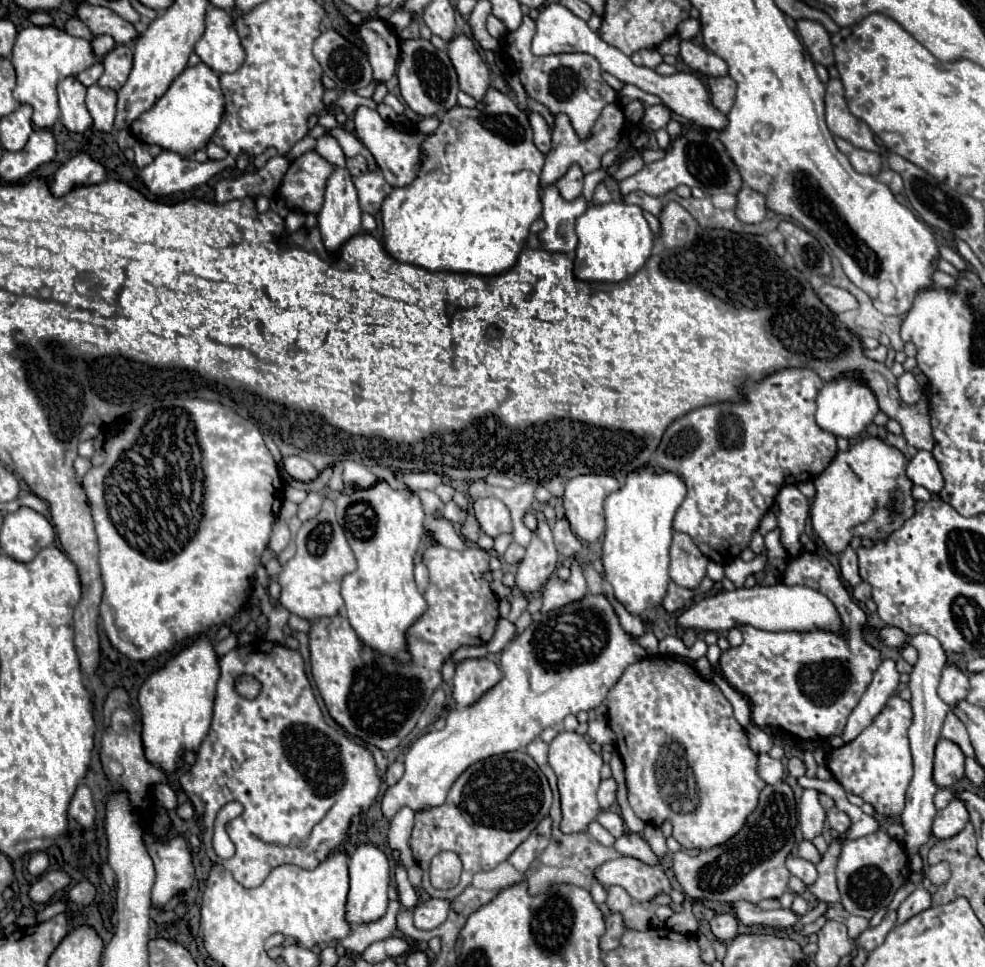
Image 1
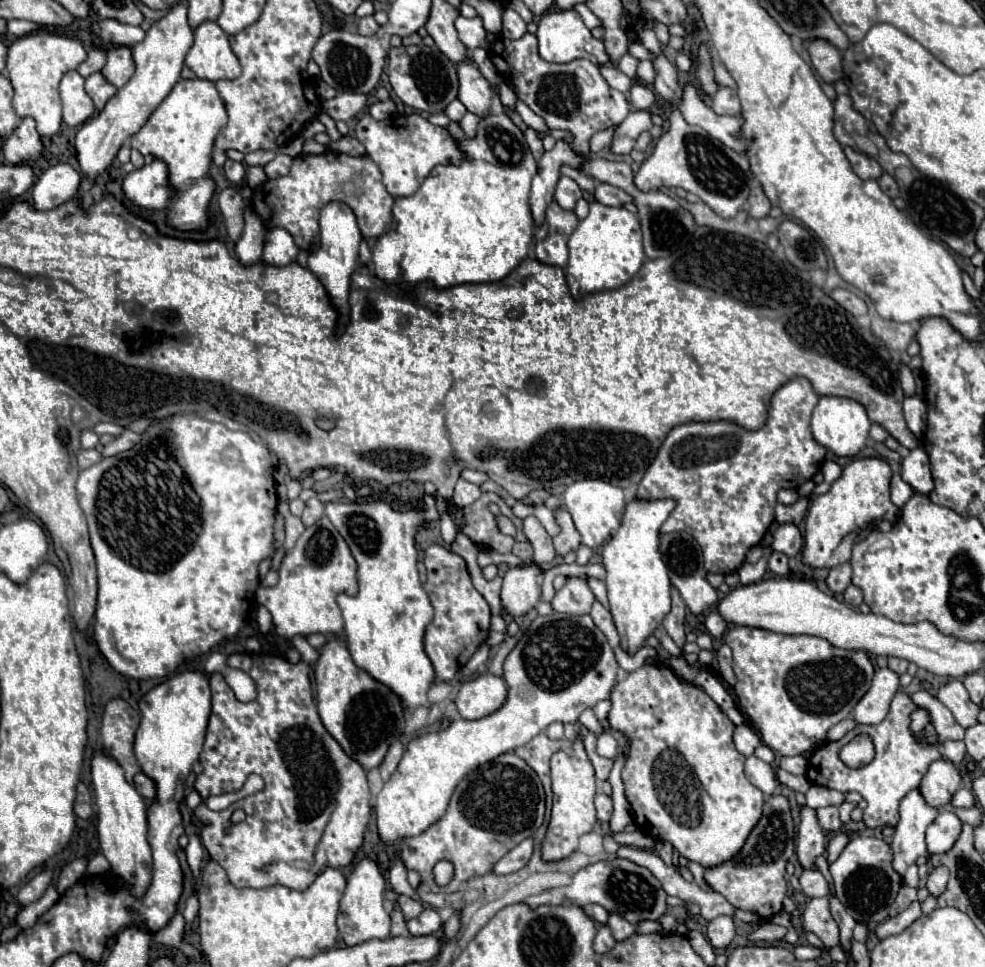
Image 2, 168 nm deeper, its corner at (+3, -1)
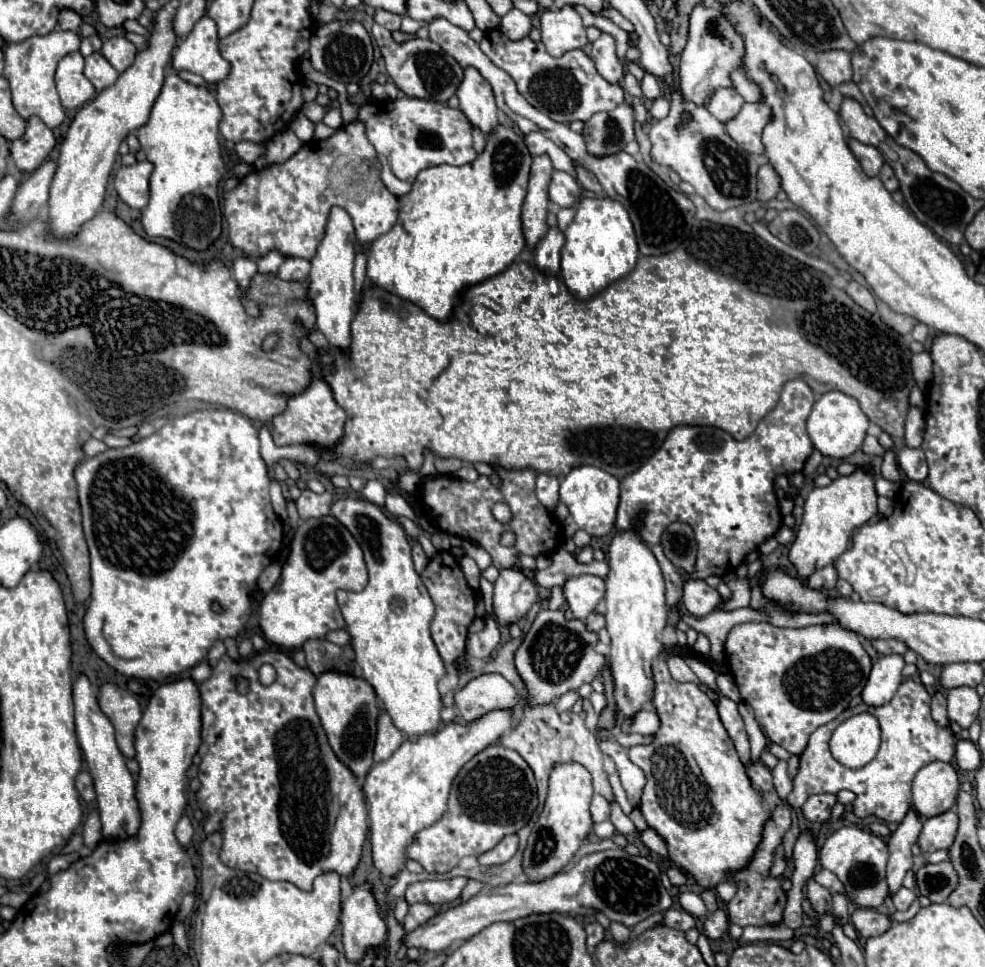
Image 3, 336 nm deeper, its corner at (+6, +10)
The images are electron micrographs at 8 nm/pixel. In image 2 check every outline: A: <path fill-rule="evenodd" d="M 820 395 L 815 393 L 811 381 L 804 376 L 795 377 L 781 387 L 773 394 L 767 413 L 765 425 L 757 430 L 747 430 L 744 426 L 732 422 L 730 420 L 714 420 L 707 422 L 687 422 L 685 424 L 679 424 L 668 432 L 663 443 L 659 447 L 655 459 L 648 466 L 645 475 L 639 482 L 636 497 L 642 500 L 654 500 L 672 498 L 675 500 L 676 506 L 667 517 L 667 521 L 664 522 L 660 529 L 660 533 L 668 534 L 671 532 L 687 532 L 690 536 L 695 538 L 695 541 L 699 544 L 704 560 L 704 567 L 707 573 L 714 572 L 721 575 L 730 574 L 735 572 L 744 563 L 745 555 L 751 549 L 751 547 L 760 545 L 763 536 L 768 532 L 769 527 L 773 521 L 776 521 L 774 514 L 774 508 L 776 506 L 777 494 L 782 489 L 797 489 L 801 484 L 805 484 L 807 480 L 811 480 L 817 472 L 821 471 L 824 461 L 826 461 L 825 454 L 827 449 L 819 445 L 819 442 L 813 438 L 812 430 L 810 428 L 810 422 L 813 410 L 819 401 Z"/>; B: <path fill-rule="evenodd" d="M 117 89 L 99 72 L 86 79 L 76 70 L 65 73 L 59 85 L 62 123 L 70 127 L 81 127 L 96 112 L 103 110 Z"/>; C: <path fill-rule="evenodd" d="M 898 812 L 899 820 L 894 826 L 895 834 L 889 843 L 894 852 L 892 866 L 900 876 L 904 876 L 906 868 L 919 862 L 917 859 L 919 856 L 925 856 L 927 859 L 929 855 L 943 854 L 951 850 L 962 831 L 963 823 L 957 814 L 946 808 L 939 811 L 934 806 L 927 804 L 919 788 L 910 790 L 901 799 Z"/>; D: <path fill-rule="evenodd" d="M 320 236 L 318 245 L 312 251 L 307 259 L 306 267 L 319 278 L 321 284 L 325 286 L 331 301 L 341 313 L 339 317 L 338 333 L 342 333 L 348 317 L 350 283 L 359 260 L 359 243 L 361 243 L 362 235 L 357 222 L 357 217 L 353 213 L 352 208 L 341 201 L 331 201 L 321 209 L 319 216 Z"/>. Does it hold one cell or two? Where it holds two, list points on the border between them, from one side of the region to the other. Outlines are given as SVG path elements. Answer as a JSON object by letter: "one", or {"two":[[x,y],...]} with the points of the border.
{"A":"one","B":{"two":[[85,79],[83,89],[97,111]]},"C":{"two":[[940,811],[926,827],[925,831],[926,848],[930,854]]},"D":"one"}

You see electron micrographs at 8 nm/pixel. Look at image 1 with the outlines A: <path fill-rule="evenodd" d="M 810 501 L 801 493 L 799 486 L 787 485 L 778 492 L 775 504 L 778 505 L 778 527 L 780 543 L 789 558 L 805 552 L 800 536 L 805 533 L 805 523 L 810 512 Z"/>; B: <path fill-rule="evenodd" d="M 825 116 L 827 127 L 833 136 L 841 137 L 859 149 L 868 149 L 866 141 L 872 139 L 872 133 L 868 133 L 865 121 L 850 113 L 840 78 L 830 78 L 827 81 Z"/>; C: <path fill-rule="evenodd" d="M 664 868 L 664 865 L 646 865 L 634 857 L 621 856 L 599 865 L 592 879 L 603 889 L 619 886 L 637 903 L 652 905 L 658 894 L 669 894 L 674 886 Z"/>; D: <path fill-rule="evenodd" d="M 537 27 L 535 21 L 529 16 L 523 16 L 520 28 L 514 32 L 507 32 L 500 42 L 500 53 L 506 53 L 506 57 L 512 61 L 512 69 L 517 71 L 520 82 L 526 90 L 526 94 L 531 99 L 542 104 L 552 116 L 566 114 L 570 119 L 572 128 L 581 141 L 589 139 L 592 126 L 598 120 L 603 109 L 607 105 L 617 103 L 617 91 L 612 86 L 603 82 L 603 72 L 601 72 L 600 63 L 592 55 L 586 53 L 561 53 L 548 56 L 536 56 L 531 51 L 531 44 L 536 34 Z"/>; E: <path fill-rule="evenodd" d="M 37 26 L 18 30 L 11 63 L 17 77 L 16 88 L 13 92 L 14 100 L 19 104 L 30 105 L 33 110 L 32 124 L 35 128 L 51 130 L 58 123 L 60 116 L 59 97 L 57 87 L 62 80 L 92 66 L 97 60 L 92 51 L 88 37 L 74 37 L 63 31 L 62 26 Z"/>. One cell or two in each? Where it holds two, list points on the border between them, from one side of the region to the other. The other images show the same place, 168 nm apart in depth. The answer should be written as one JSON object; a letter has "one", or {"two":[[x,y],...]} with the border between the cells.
{"A":"one","B":"one","C":"one","D":"one","E":"one"}

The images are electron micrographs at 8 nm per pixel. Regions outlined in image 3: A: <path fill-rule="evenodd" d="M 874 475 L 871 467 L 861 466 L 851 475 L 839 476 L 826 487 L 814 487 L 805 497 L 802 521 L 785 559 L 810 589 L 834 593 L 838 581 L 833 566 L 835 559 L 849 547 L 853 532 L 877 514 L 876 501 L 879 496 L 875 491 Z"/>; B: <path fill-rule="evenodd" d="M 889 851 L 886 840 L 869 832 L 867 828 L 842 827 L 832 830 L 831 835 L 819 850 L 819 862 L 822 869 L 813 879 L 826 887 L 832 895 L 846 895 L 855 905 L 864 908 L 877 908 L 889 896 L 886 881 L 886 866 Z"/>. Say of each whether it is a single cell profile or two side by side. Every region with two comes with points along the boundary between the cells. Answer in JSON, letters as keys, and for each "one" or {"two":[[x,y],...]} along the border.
{"A":{"two":[[832,565],[828,564],[818,568],[804,579]]},"B":{"two":[[822,868],[829,870],[843,884],[845,894]]}}

